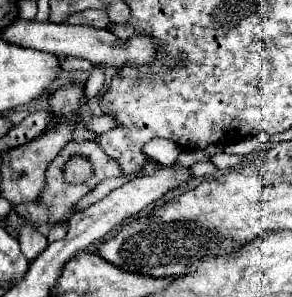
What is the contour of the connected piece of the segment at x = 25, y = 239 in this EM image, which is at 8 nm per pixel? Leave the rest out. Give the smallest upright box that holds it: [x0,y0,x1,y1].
[18,225,48,261]

